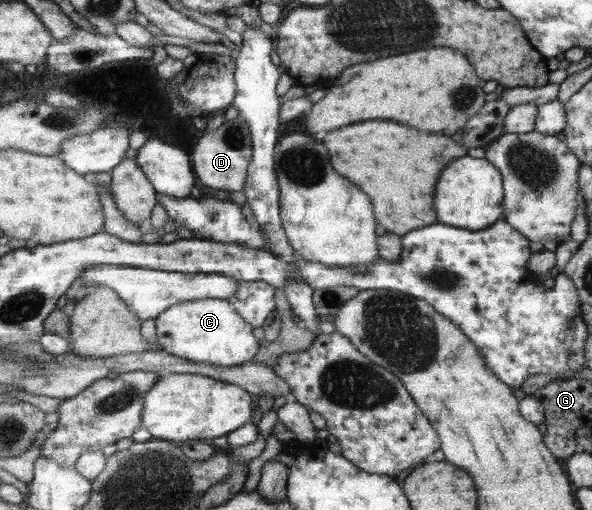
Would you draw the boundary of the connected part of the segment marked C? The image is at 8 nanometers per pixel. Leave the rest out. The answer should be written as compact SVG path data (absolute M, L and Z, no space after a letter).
M204 299L181 302L171 306L155 318L156 342L168 354L192 362L235 367L252 361L258 352L258 338L252 334L252 325L239 315L228 299Z

